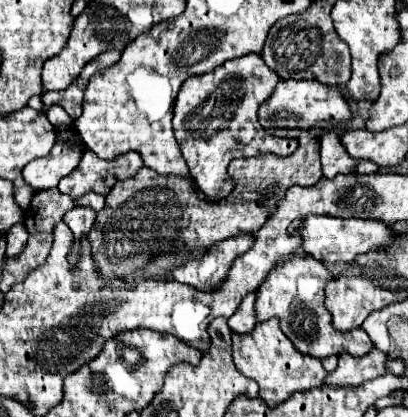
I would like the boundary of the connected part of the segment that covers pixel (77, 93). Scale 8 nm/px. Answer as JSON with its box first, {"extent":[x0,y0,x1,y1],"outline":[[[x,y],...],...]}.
{"extent":[43,60,99,120],"outline":[[[93,60],[67,90],[61,90],[61,92],[43,92],[45,108],[49,108],[51,104],[61,104],[73,120],[79,118],[81,116],[81,104],[83,104],[83,92],[87,88],[89,78],[93,76],[91,66],[97,66],[99,68],[99,60]]]}

